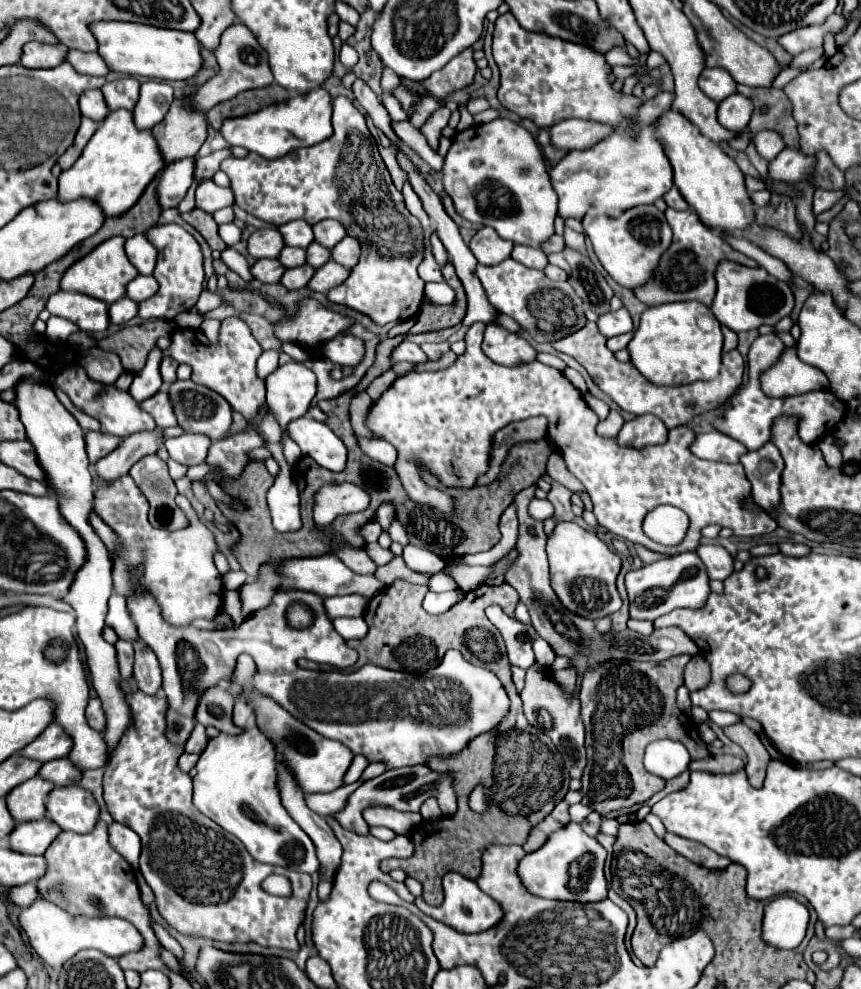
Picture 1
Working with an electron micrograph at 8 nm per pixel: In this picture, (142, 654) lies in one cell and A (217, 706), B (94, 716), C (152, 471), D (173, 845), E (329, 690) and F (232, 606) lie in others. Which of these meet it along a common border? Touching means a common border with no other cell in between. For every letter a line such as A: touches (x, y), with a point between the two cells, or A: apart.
A: apart
B: apart
C: apart
D: touches (148, 693)
E: touches (157, 659)
F: apart

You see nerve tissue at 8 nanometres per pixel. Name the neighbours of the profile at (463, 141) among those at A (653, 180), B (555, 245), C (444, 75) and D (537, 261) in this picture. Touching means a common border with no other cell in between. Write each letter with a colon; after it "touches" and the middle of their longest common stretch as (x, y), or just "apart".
A: touches (555, 192)
B: touches (547, 239)
C: apart
D: touches (528, 245)

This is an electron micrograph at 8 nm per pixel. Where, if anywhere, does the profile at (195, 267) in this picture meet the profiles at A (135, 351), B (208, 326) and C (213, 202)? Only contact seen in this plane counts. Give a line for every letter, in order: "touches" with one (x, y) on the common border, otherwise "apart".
A: touches (157, 318)
B: apart
C: apart

